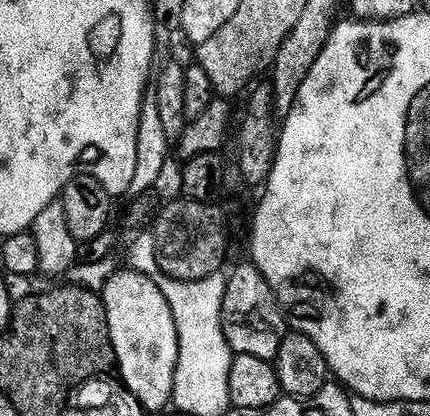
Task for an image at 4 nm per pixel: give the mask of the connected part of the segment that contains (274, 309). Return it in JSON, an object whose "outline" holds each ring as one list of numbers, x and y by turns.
{"outline":[[254,265,230,272,223,298,223,332,235,355,249,355,273,361,279,356,283,340,289,334,288,316,269,281]]}

